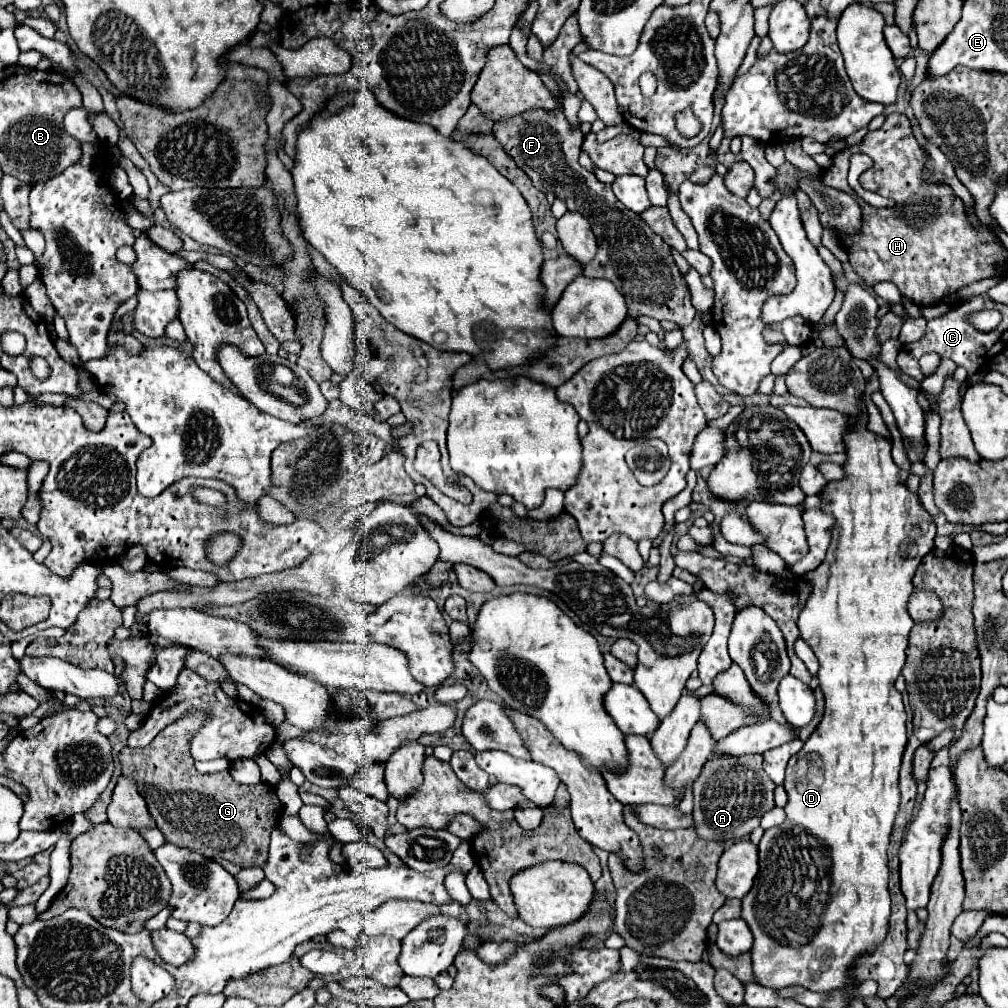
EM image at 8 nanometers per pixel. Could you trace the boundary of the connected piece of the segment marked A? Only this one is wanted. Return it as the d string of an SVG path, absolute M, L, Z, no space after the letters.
M745 754L745 756L717 756L705 762L701 776L693 784L693 818L697 824L697 834L705 840L733 840L751 834L761 816L775 808L773 790L775 784L765 776L761 766L761 754Z

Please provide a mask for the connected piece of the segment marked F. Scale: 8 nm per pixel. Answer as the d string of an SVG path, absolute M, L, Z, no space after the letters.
M563 96L555 98L555 102L559 104L561 112L541 112L541 110L529 110L523 114L517 114L513 118L507 118L499 124L493 126L493 136L497 138L497 142L501 142L503 150L515 160L515 164L519 168L523 168L523 172L531 178L533 186L539 188L541 192L553 192L557 198L561 198L569 210L577 210L581 212L585 218L589 218L591 228L597 236L597 256L585 266L585 276L587 278L605 278L609 282L613 282L621 294L627 300L627 308L629 308L629 316L637 318L637 316L651 316L655 320L673 320L679 326L687 326L691 324L691 320L695 318L697 310L691 304L691 296L689 296L689 288L683 282L683 276L677 268L677 264L673 262L671 256L671 248L661 240L661 236L653 234L653 230L641 220L639 214L627 210L613 194L611 186L601 184L595 174L587 172L585 168L579 166L579 154L581 154L581 144L583 144L583 134L581 130L571 130L565 114L563 114Z

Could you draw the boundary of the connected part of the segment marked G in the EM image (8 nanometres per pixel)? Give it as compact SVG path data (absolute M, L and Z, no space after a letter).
M191 712L167 726L149 746L125 746L119 752L123 776L135 780L149 814L155 818L167 842L199 852L205 858L229 860L241 868L261 866L267 860L271 832L283 816L283 804L271 784L243 786L227 770L217 774L201 774L195 770L189 754L189 732L197 730L203 722L205 714Z

